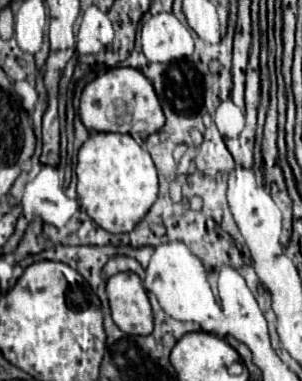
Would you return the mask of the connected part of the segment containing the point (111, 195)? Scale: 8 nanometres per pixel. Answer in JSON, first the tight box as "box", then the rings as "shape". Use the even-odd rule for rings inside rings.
{"box":[77,133,157,233],"shape":[[[91,133],[79,149],[77,195],[87,215],[109,233],[129,233],[157,199],[157,171],[151,155],[121,133]]]}

